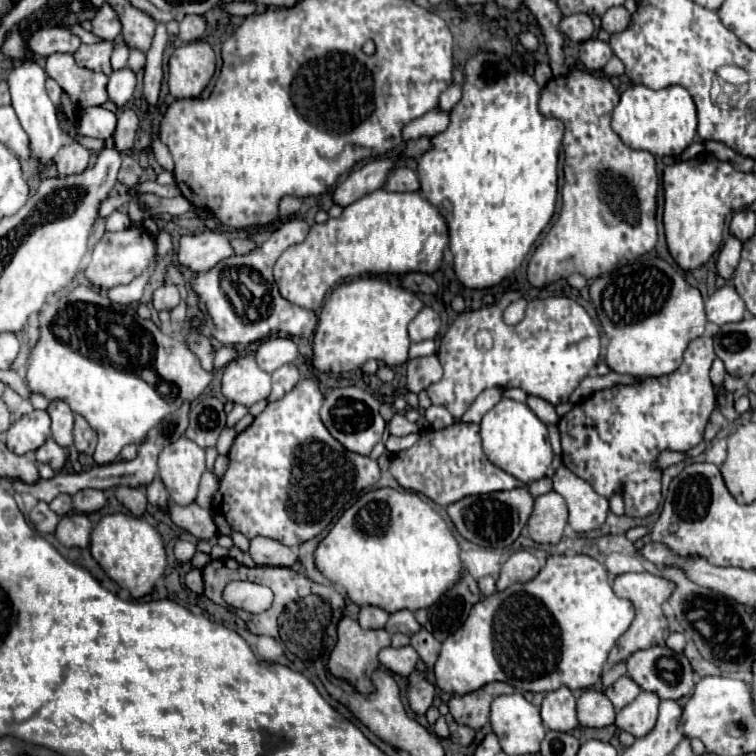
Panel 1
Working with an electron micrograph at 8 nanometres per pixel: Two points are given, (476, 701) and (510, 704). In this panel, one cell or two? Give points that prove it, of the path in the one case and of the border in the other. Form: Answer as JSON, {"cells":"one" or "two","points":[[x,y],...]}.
{"cells":"two","points":[[489,722],[489,718],[491,715],[491,704],[494,702],[494,699],[497,699],[498,697],[500,697],[500,695],[514,694],[516,691]]}

